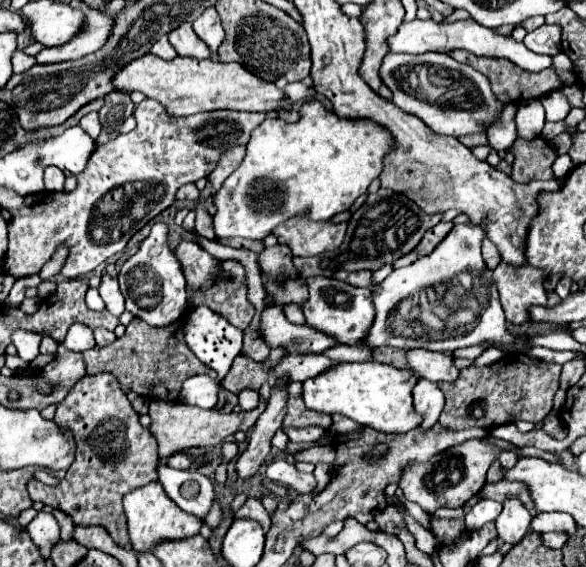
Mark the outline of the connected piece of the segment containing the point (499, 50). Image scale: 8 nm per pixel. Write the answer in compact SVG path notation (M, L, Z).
M412 20L412 22L402 22L398 32L388 38L390 52L406 52L406 54L422 54L422 52L448 52L454 48L464 48L476 56L498 56L498 58L508 58L526 72L540 72L544 68L552 66L552 58L544 54L536 54L528 50L522 42L516 42L512 36L500 36L490 28L480 26L476 20L462 20L454 24L444 24L444 22L434 22L434 20Z

